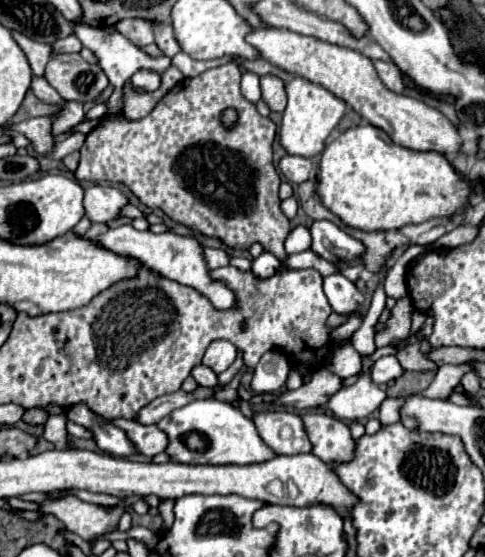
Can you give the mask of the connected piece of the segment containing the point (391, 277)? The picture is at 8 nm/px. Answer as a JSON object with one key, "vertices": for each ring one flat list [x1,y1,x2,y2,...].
{"vertices":[[408,246,404,250,404,254,398,258,398,262,386,272,386,278,384,278,384,290,388,296,392,298,402,298,408,294,408,286,406,286,406,266,410,264,410,260,414,256,420,254,420,250,424,250,422,246]]}

